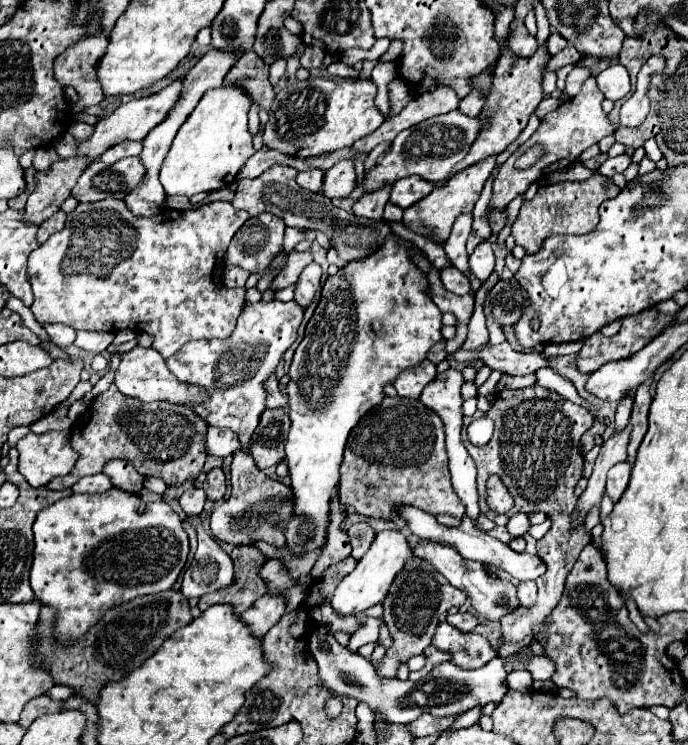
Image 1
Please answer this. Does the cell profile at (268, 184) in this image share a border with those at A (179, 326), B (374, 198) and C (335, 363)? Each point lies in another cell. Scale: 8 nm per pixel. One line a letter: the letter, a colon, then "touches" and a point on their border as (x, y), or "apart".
A: touches (239, 209)
B: touches (365, 217)
C: touches (373, 251)

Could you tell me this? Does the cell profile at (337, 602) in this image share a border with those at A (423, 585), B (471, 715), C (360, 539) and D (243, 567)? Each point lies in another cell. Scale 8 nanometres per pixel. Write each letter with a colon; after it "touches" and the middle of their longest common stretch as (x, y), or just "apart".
A: touches (396, 577)
B: apart
C: touches (368, 548)
D: apart

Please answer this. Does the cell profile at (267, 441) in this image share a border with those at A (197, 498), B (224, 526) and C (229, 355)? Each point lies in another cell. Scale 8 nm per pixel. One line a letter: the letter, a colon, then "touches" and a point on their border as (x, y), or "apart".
A: apart
B: touches (254, 462)
C: touches (255, 429)

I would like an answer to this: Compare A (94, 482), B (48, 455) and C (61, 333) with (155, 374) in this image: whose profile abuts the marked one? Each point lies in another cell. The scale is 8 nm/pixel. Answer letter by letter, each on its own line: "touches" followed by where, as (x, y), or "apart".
A: apart
B: apart
C: apart

